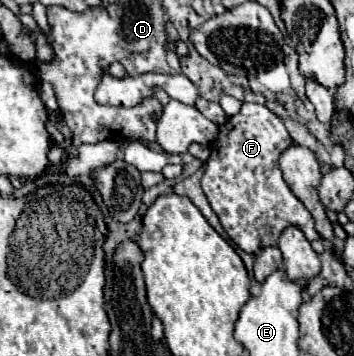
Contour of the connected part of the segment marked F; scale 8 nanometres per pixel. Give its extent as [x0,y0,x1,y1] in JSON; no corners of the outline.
[202,103,320,253]

